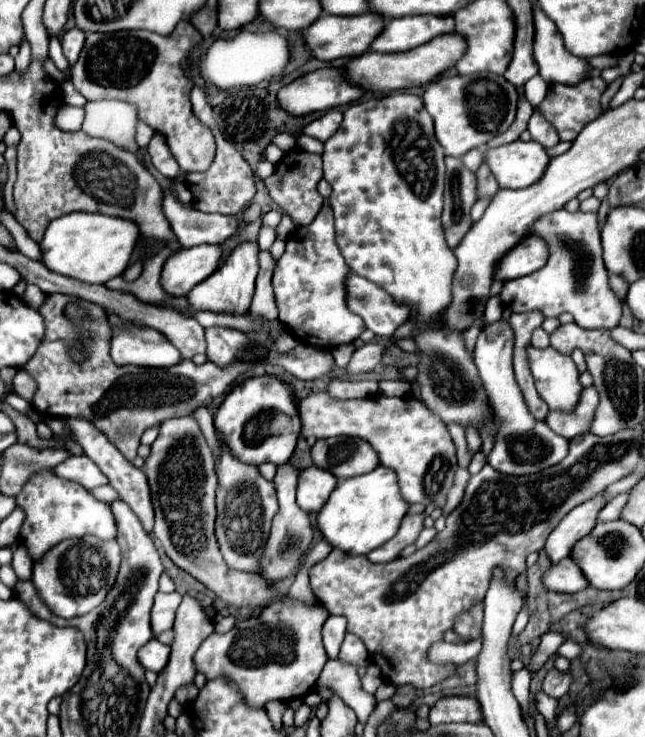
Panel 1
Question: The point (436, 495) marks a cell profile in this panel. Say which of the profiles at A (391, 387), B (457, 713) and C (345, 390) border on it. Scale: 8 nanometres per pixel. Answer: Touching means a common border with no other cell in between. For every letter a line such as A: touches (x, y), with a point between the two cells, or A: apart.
A: touches (393, 396)
B: apart
C: touches (350, 398)

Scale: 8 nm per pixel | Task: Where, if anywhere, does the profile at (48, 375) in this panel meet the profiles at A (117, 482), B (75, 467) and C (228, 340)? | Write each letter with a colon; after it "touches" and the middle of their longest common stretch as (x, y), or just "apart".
A: touches (104, 435)
B: apart
C: touches (220, 366)

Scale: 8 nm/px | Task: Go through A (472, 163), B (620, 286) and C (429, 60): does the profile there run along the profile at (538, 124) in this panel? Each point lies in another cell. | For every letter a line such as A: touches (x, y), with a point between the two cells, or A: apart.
A: apart
B: apart
C: apart

